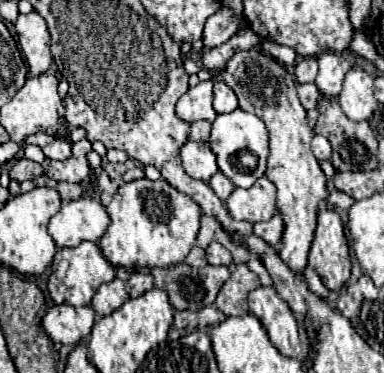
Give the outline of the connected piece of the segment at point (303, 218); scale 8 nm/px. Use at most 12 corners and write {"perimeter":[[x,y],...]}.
{"perimeter":[[260,48],[222,80],[270,134],[280,256],[302,274],[326,176],[288,70]]}

